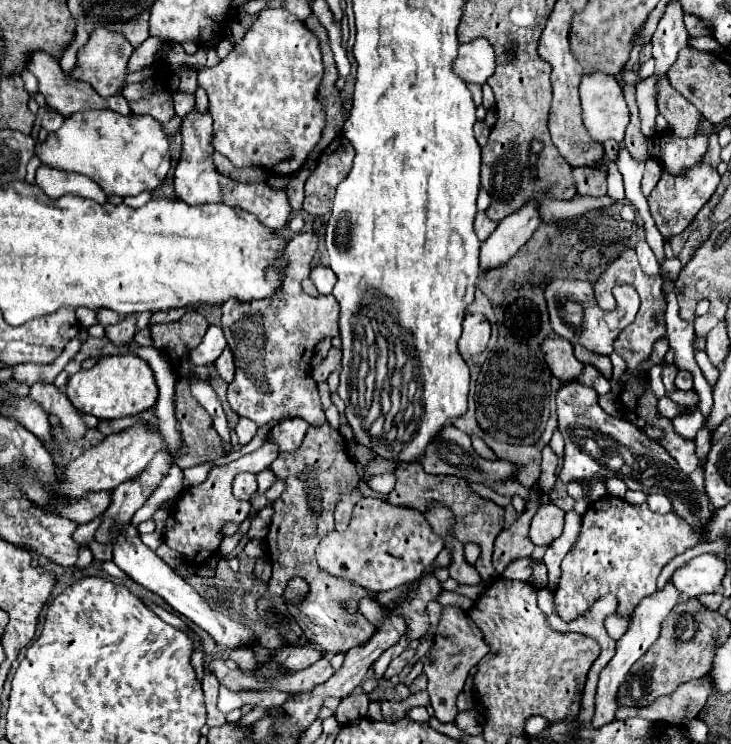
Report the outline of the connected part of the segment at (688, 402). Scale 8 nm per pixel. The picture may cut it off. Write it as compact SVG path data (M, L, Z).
M676 389L676 391L666 396L672 399L672 401L676 401L676 403L686 405L686 407L692 407L692 405L696 405L696 403L698 403L698 393L696 393L694 389L688 389L688 391Z

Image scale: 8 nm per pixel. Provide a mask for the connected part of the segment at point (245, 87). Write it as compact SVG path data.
M266 7L262 11L258 11L258 17L256 21L252 23L252 27L246 31L246 35L234 43L232 51L228 53L226 59L222 59L216 67L208 67L208 69L202 69L198 71L198 85L206 89L208 93L208 105L210 105L210 115L214 119L214 125L212 125L212 147L214 151L222 153L224 157L228 157L232 161L234 167L262 167L266 171L272 171L276 175L296 175L300 171L300 167L304 165L306 157L310 155L310 151L316 147L316 143L320 141L322 137L322 131L324 131L324 123L326 123L326 113L324 113L324 107L322 103L316 99L318 97L318 87L320 87L320 81L322 81L322 73L324 73L324 67L322 67L322 55L320 55L320 49L318 49L318 39L316 35L304 25L304 21L300 21L298 17L294 17L290 11L286 9L272 9L272 7Z

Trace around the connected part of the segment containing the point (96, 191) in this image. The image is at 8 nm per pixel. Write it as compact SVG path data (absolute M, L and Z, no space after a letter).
M40 165L36 171L36 185L50 197L62 197L62 195L78 195L84 199L92 199L96 203L104 203L106 195L104 191L86 175L78 175L78 173L66 173L48 165Z

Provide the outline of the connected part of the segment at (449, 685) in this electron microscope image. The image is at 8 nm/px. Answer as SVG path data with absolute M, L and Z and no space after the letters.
M444 607L440 615L440 623L436 627L434 635L434 645L430 649L428 659L424 661L424 673L428 677L428 695L430 695L430 705L434 709L434 717L442 723L454 721L458 709L456 709L456 697L460 695L464 681L470 673L470 669L488 653L488 645L482 637L482 631L478 625L470 619L466 611L460 607Z

